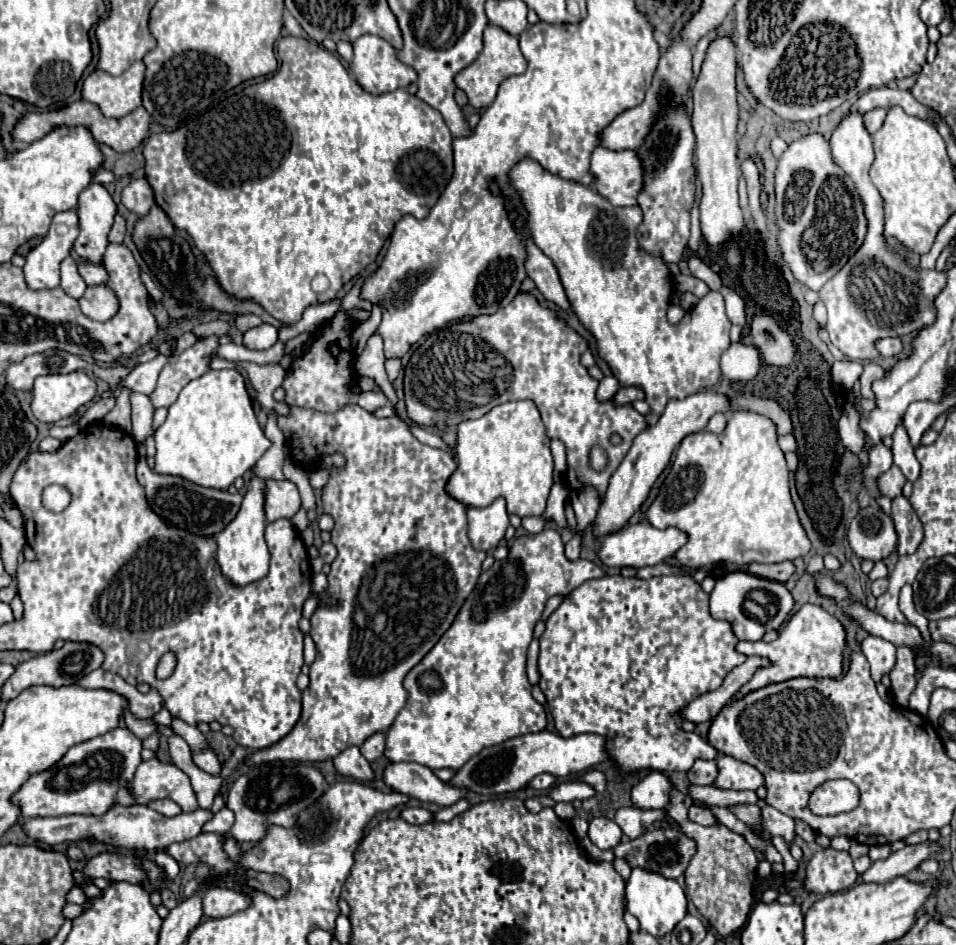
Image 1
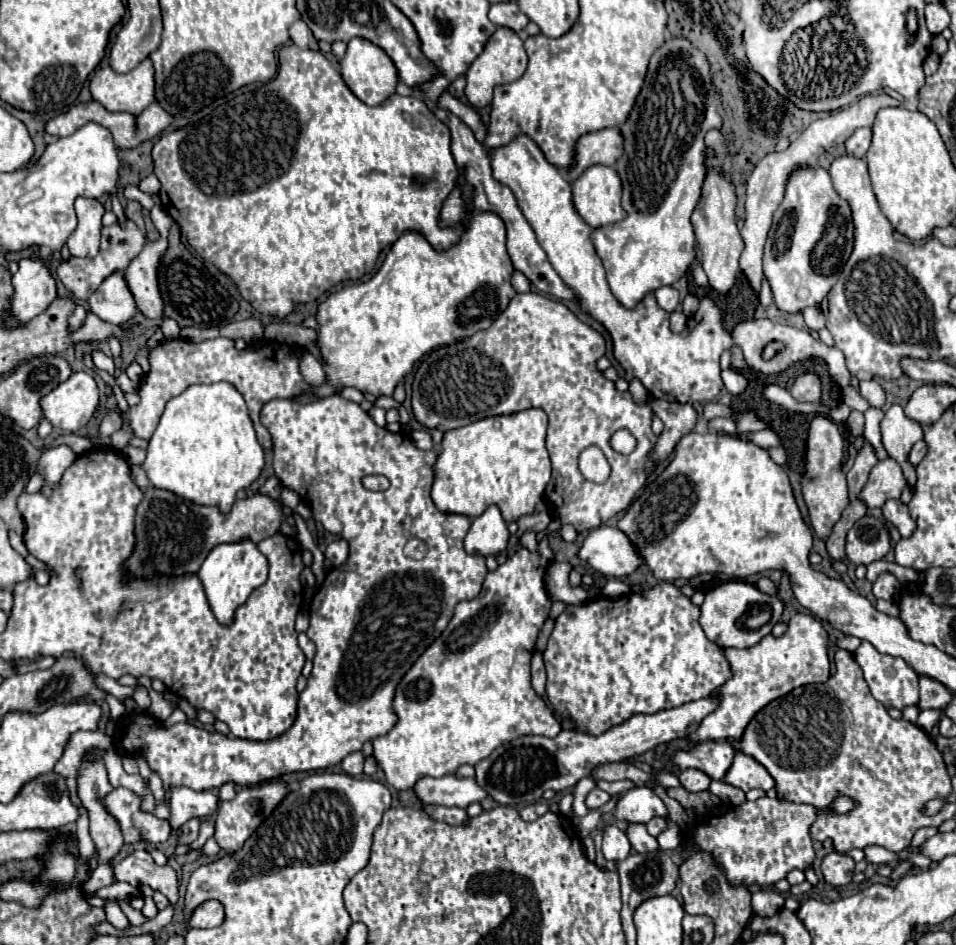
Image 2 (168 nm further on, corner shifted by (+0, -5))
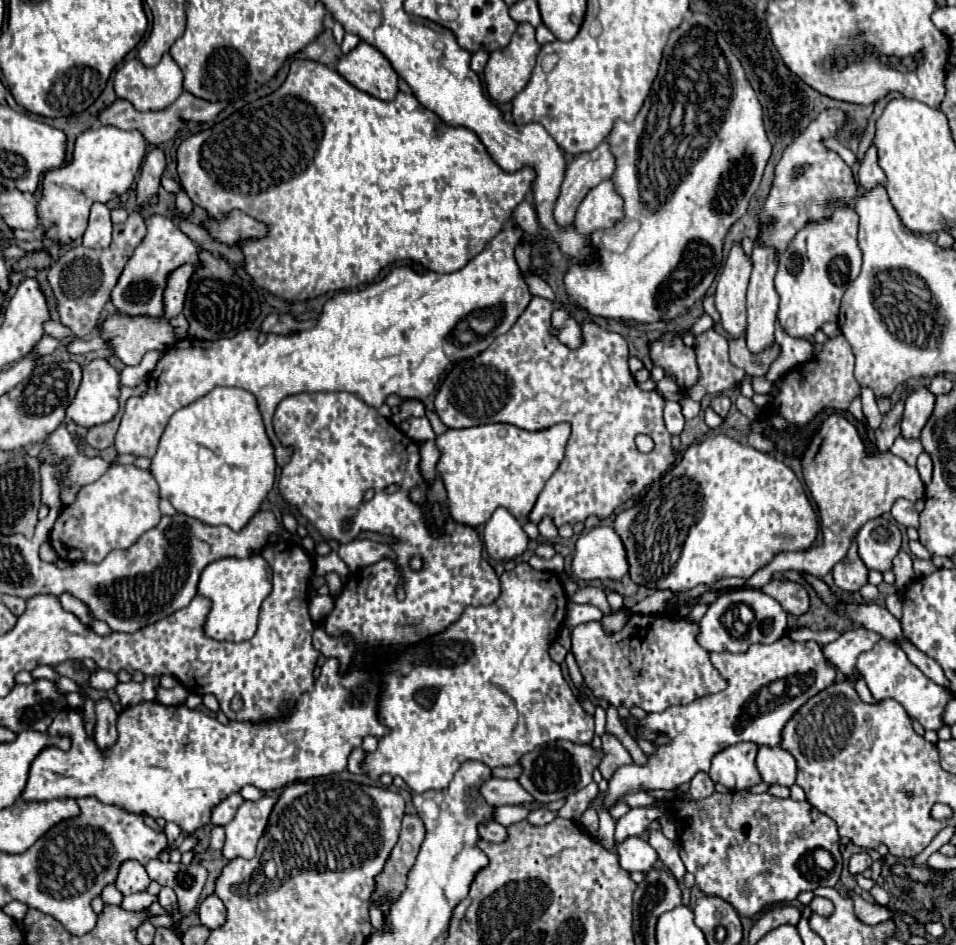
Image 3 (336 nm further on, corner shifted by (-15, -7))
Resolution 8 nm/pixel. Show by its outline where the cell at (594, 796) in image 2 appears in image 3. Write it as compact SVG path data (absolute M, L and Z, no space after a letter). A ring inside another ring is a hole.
M715 791L711 797L701 799L701 801L695 801L695 799L689 799L689 797L687 797L687 799L657 799L657 797L651 797L651 795L647 795L647 793L633 793L633 795L627 795L623 801L625 801L629 807L667 807L667 809L671 811L671 815L675 817L677 825L679 825L679 837L681 837L681 839L677 839L679 855L681 855L681 859L683 859L683 863L685 863L685 867L687 867L687 871L695 877L695 885L699 887L699 891L703 891L703 893L707 893L707 895L723 897L725 901L729 901L729 903L737 909L737 913L739 913L741 917L751 919L751 917L755 917L757 913L765 911L767 907L771 907L771 905L775 905L775 903L791 903L791 901L795 901L801 891L815 891L817 887L835 887L837 881L839 881L839 875L841 875L841 869L843 869L843 857L841 857L841 851L839 851L837 825L835 825L835 821L833 821L831 817L823 815L819 809L811 807L811 803L807 803L807 801L779 799L779 797L773 797L773 795L769 795L769 793L759 793L759 795L755 795L755 793L751 793L751 791L729 791L729 793L717 793L717 791ZM819 847L821 847L821 849L827 849L827 851L833 855L833 859L835 859L835 869L833 869L833 871L825 871L825 869L821 869L821 867L815 865L813 851L819 849Z

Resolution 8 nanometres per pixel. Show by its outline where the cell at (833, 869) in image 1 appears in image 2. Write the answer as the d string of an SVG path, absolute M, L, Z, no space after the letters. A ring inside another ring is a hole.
M828 853L822 859L822 875L828 885L846 887L854 875L854 861L844 853Z

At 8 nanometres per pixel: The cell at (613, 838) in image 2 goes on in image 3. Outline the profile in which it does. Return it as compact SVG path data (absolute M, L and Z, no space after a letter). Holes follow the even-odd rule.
M629 837L627 841L617 845L621 867L629 873L633 871L651 871L657 863L657 851L643 841L641 837Z

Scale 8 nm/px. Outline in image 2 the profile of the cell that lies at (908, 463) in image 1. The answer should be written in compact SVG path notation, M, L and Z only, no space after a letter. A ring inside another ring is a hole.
M892 405L880 423L882 429L882 443L888 451L888 455L898 461L898 465L904 471L904 477L910 487L916 483L916 469L908 461L908 455L912 451L912 445L924 437L924 431L918 423L910 421L904 415L904 409L900 405Z

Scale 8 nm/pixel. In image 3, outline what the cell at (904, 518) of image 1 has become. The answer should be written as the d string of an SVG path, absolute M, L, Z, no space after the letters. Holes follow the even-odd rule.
M897 499L893 509L891 509L891 515L895 517L897 523L905 525L905 527L919 527L919 513L915 511L915 505L907 499Z

